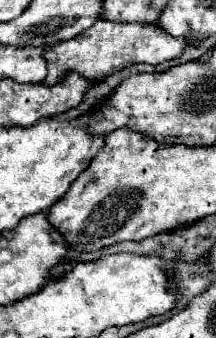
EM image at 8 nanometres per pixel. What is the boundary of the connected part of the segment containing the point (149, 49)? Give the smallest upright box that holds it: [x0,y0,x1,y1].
[44,19,188,85]

